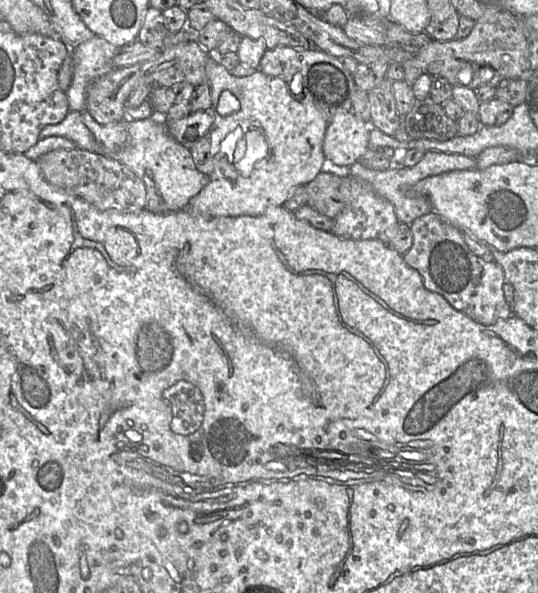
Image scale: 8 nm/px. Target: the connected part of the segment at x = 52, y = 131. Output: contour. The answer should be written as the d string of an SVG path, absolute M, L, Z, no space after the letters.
M69 111L58 124L46 125L42 128L39 138L62 136L73 141L77 148L108 156L109 150L98 142L82 120L82 112Z

